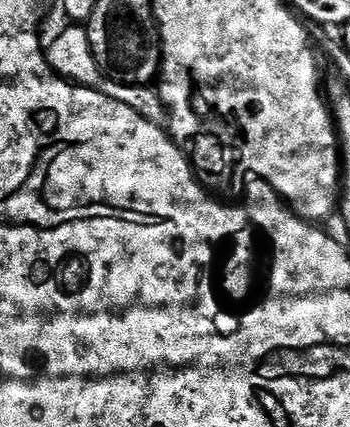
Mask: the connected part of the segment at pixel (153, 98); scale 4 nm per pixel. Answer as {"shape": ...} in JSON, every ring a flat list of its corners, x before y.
{"shape":[[69,23,66,29,47,45,47,60,49,66,60,77,67,81,72,81,74,85,86,85,89,89,98,89,103,95,115,99,119,103,125,103,131,107,131,111,137,111,151,123,164,126,167,121,167,110,160,92,153,85,124,85,118,81,110,81,102,73,99,63,95,63,95,55,91,51,89,42,89,30,84,24]]}

